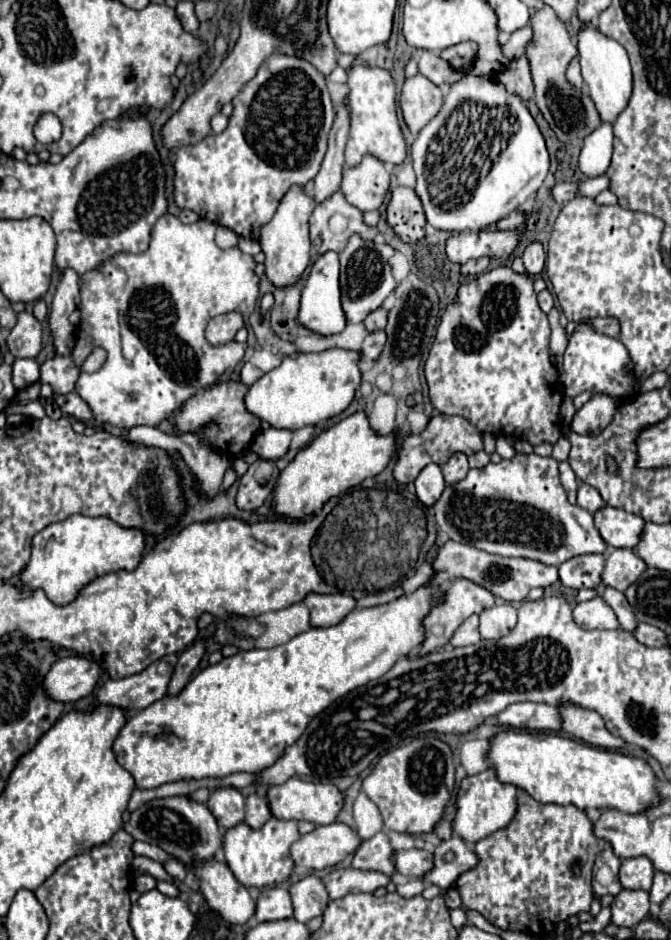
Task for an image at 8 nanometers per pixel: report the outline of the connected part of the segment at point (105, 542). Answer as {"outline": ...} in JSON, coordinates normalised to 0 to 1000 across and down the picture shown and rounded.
{"outline":[[[107,547],[92,555],[80,555],[60,564],[48,574],[48,591],[33,609],[33,619],[54,628],[63,626],[69,634],[83,643],[101,643],[113,632],[143,613],[158,609],[176,609],[176,606],[200,606],[212,594],[215,587],[215,566],[209,562],[185,562],[176,555],[170,555],[161,549],[125,549],[125,547]]]}

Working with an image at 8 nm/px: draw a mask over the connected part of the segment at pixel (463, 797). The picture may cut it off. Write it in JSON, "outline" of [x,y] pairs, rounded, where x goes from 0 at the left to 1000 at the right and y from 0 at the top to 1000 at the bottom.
{"outline":[[[733,817],[724,821],[715,821],[709,826],[697,826],[689,830],[683,840],[683,866],[677,874],[677,885],[686,887],[694,896],[709,898],[718,891],[727,891],[745,881],[754,881],[772,864],[772,847],[769,836],[748,834],[739,830],[739,823]]]}

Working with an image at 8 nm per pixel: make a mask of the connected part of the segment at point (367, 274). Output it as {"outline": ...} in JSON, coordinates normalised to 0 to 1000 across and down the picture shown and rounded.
{"outline":[[[528,249],[519,255],[516,264],[507,268],[507,311],[510,311],[510,326],[516,332],[519,345],[539,343],[551,332],[569,328],[572,319],[593,304],[578,279],[584,272],[587,272],[584,262],[542,255],[534,249]]]}

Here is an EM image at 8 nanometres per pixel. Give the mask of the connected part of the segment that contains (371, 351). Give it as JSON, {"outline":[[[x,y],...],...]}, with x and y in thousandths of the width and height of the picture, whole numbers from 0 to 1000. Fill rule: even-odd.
{"outline":[[[557,353],[557,355],[548,355],[542,366],[539,366],[539,374],[537,374],[537,383],[548,383],[548,385],[560,385],[569,370],[572,370],[572,364],[575,364],[575,355],[572,353]]]}

